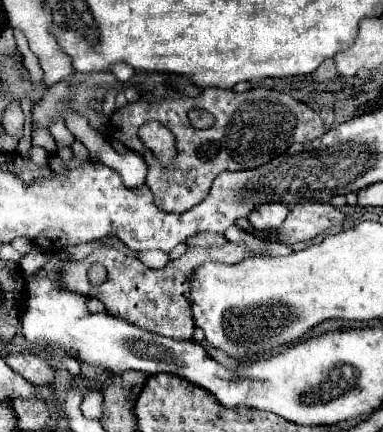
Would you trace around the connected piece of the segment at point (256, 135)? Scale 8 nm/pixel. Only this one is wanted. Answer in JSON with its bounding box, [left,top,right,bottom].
[108,87,326,213]

